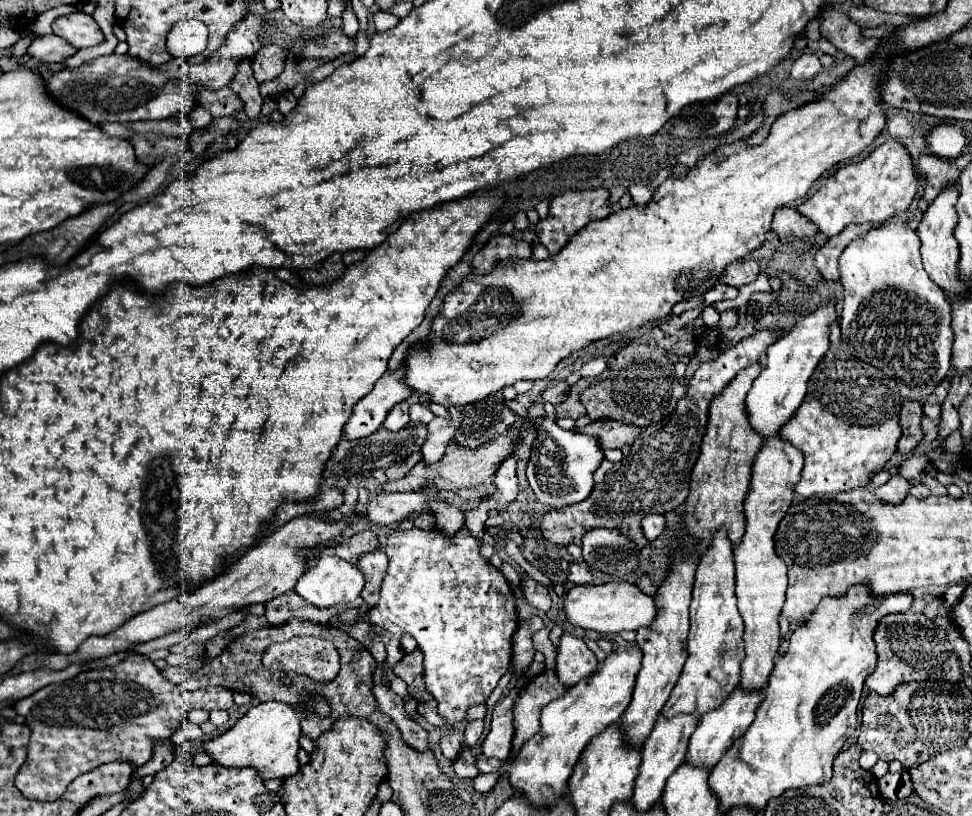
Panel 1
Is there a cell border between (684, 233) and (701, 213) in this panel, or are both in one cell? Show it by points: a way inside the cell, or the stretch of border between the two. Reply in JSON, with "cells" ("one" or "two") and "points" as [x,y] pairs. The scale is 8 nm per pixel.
{"cells":"one","points":[[690,223]]}

